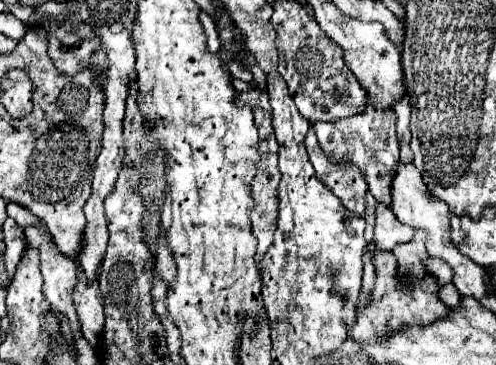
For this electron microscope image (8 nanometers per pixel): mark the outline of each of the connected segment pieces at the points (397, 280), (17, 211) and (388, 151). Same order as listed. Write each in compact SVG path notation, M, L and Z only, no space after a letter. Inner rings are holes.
M375 246L373 250L373 264L375 264L375 286L369 292L369 304L359 310L355 324L349 328L349 336L357 342L383 342L385 336L389 336L391 330L399 330L401 326L427 326L435 322L437 318L443 318L449 310L439 298L437 298L437 282L435 278L421 278L419 282L405 282L397 274L397 260L393 252L383 252ZM403 288L407 292L403 294Z
M7 202L7 214L9 214L21 228L25 228L29 222L39 222L37 216L33 216L29 210L25 210L23 206L13 204L13 202Z
M367 106L365 112L367 114L337 122L316 122L313 124L313 130L323 152L331 158L331 162L337 166L359 168L375 200L391 208L391 184L399 166L399 144L395 136L397 116L393 110L373 110L373 106Z

